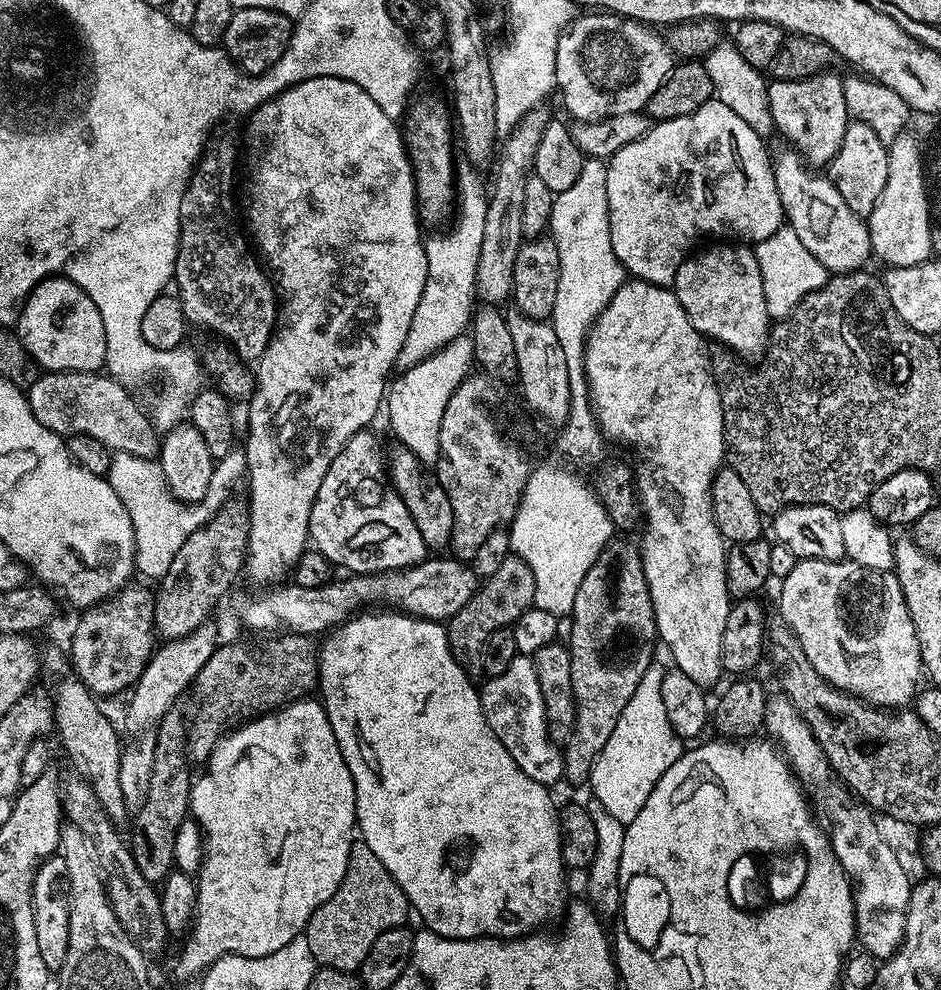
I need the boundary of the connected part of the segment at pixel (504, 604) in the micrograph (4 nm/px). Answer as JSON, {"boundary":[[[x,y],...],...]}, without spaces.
{"boundary":[[[510,554],[473,592],[470,602],[458,610],[451,620],[447,621],[448,641],[450,650],[456,661],[461,664],[465,672],[476,674],[481,671],[480,655],[482,646],[486,646],[486,638],[494,634],[494,630],[516,623],[516,619],[527,608],[534,605],[535,582],[533,571],[522,558]]]}

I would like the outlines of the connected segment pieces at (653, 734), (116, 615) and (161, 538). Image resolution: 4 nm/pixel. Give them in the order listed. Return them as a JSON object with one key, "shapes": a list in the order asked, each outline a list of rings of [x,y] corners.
{"shapes":[[[[649,663],[642,674],[642,682],[638,682],[638,690],[634,690],[634,698],[626,702],[626,710],[622,710],[622,718],[618,718],[614,734],[610,734],[606,746],[602,746],[602,754],[598,754],[587,778],[587,783],[592,784],[591,795],[625,826],[638,818],[638,810],[642,810],[642,806],[646,806],[646,798],[650,798],[650,790],[654,790],[654,786],[658,786],[658,778],[678,762],[682,751],[682,737],[672,729],[662,702],[665,671],[665,665]]],[[[125,586],[115,596],[104,600],[96,607],[87,609],[84,616],[76,624],[72,632],[72,652],[70,648],[70,663],[72,671],[81,682],[88,687],[88,691],[97,698],[112,696],[115,692],[131,689],[142,670],[148,665],[154,649],[158,644],[158,636],[154,631],[156,622],[156,602],[150,598],[150,592],[144,588]]],[[[124,452],[115,453],[106,478],[110,486],[114,486],[114,494],[122,498],[122,506],[126,506],[126,514],[130,514],[130,522],[134,526],[135,571],[139,575],[141,572],[142,575],[149,576],[152,582],[159,581],[166,570],[170,570],[174,554],[182,550],[182,542],[186,542],[186,538],[190,538],[194,530],[201,528],[212,517],[210,506],[180,503],[168,489],[168,483],[165,482],[155,459],[136,457]]]]}

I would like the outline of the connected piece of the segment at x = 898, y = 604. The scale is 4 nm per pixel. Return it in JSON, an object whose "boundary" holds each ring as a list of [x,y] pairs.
{"boundary":[[[847,558],[843,560],[801,560],[797,559],[794,570],[790,571],[790,574],[786,575],[784,579],[779,581],[780,586],[780,616],[779,619],[783,623],[788,625],[790,630],[794,630],[794,634],[798,638],[798,642],[802,646],[802,650],[806,650],[806,658],[810,658],[810,666],[814,666],[814,670],[818,670],[818,674],[822,674],[822,678],[826,678],[828,682],[833,684],[836,688],[840,688],[843,692],[848,692],[852,696],[857,696],[860,700],[865,700],[868,704],[874,704],[877,708],[887,708],[889,710],[904,710],[909,707],[915,701],[918,695],[918,689],[921,687],[920,676],[922,680],[922,673],[924,672],[924,663],[922,662],[922,650],[920,649],[920,643],[918,642],[918,634],[916,633],[916,627],[914,626],[914,618],[910,616],[910,610],[906,604],[906,598],[902,592],[902,586],[898,582],[895,571],[883,572],[882,570],[870,570],[866,566],[856,564],[852,560]]]}

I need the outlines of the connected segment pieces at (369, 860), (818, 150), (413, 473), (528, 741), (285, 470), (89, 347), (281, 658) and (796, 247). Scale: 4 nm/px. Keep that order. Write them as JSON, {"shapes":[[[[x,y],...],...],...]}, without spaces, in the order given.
{"shapes":[[[[353,839],[346,874],[338,890],[334,890],[334,894],[322,902],[318,910],[314,910],[308,923],[306,935],[312,959],[326,968],[356,972],[366,954],[370,954],[374,938],[378,938],[382,930],[401,927],[407,916],[410,916],[410,905],[398,882],[394,882],[386,866],[378,862],[374,850],[370,850],[364,840]]],[[[825,70],[819,76],[808,76],[805,80],[772,80],[768,85],[768,101],[775,131],[781,132],[789,140],[787,143],[814,168],[825,167],[832,160],[838,152],[838,146],[842,146],[842,134],[846,134],[846,126],[850,122],[844,82],[834,73],[835,71]]],[[[399,446],[393,447],[394,450],[386,460],[386,471],[392,482],[392,489],[399,494],[406,510],[410,510],[410,518],[414,518],[414,526],[418,526],[418,534],[422,534],[422,542],[433,553],[440,552],[449,547],[452,542],[452,531],[454,530],[454,509],[450,507],[450,498],[446,498],[446,490],[442,490],[440,480],[436,477],[435,471],[428,468],[423,459],[410,450]]],[[[517,654],[514,662],[502,670],[502,674],[487,677],[479,689],[482,710],[490,730],[498,734],[498,742],[510,750],[510,758],[518,762],[518,770],[539,784],[555,786],[565,779],[564,753],[561,745],[548,732],[546,706],[542,698],[542,686],[538,686],[538,670],[533,657]]],[[[314,78],[298,82],[282,94],[267,100],[265,104],[259,104],[247,117],[246,123],[248,125],[244,128],[244,140],[248,145],[242,148],[242,184],[244,180],[244,200],[248,203],[246,228],[250,236],[252,231],[251,239],[254,244],[256,239],[256,244],[260,247],[259,255],[262,260],[264,255],[263,263],[269,269],[276,268],[274,284],[278,289],[280,303],[278,327],[255,365],[254,387],[247,401],[248,441],[243,441],[242,444],[246,484],[248,482],[246,572],[260,583],[257,585],[272,586],[291,573],[300,555],[309,547],[310,510],[314,506],[314,498],[318,498],[318,486],[322,486],[322,478],[326,478],[326,470],[330,470],[330,462],[334,462],[334,458],[342,454],[342,446],[350,442],[354,433],[365,431],[371,425],[368,423],[385,403],[386,381],[393,375],[398,352],[406,339],[406,332],[410,329],[414,310],[426,283],[426,254],[424,240],[420,236],[422,221],[416,210],[416,177],[412,170],[412,161],[408,159],[401,125],[391,120],[382,110],[382,106],[378,106],[378,102],[374,102],[374,98],[370,98],[370,94],[362,90],[362,86],[342,78]]],[[[64,276],[38,282],[25,298],[14,331],[36,366],[50,372],[100,372],[105,367],[106,330],[90,294]]],[[[280,634],[275,638],[268,638],[261,648],[251,648],[248,644],[224,644],[221,643],[215,650],[214,654],[210,654],[210,662],[206,662],[206,666],[202,666],[202,670],[196,675],[194,681],[194,692],[200,695],[200,713],[196,716],[196,721],[193,719],[190,724],[190,735],[188,738],[188,747],[186,749],[189,757],[193,761],[200,760],[200,762],[207,761],[208,755],[214,750],[214,746],[219,742],[222,735],[220,727],[223,724],[227,726],[236,726],[241,722],[247,722],[253,719],[254,714],[263,714],[269,710],[281,708],[286,704],[292,703],[293,700],[305,699],[309,694],[315,693],[318,688],[318,681],[320,679],[320,658],[318,655],[318,644],[313,637],[310,636],[297,636],[295,634]]],[[[782,226],[770,234],[770,238],[759,241],[754,251],[758,266],[762,270],[762,290],[766,294],[768,315],[772,318],[790,316],[794,309],[812,292],[823,288],[830,279],[830,273],[822,262],[806,250],[805,243],[789,226]]]]}

